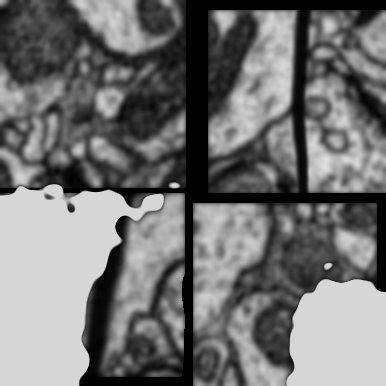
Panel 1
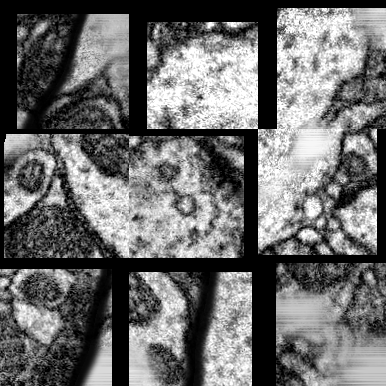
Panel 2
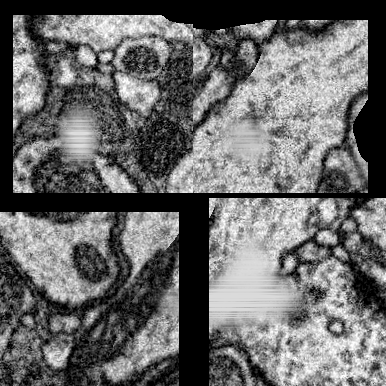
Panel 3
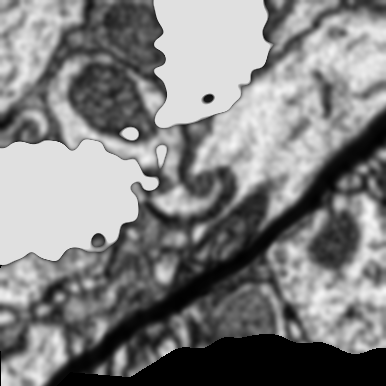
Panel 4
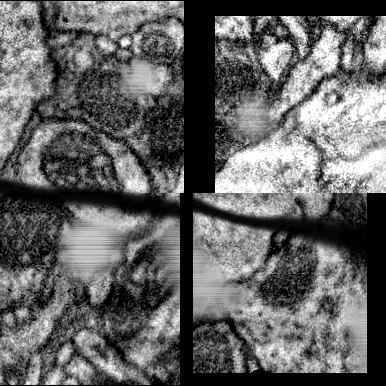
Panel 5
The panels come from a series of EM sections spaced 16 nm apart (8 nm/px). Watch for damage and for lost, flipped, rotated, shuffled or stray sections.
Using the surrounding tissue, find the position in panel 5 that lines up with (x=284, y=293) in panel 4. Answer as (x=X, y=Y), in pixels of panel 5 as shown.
(x=240, y=329)

